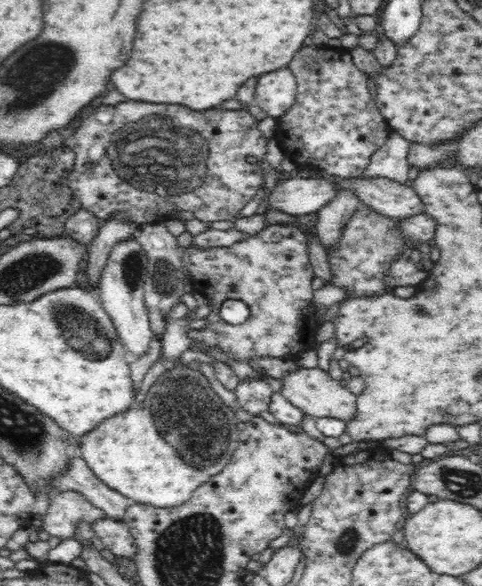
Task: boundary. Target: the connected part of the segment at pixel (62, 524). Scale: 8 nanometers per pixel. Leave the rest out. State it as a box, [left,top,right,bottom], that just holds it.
[41,490,108,540]

